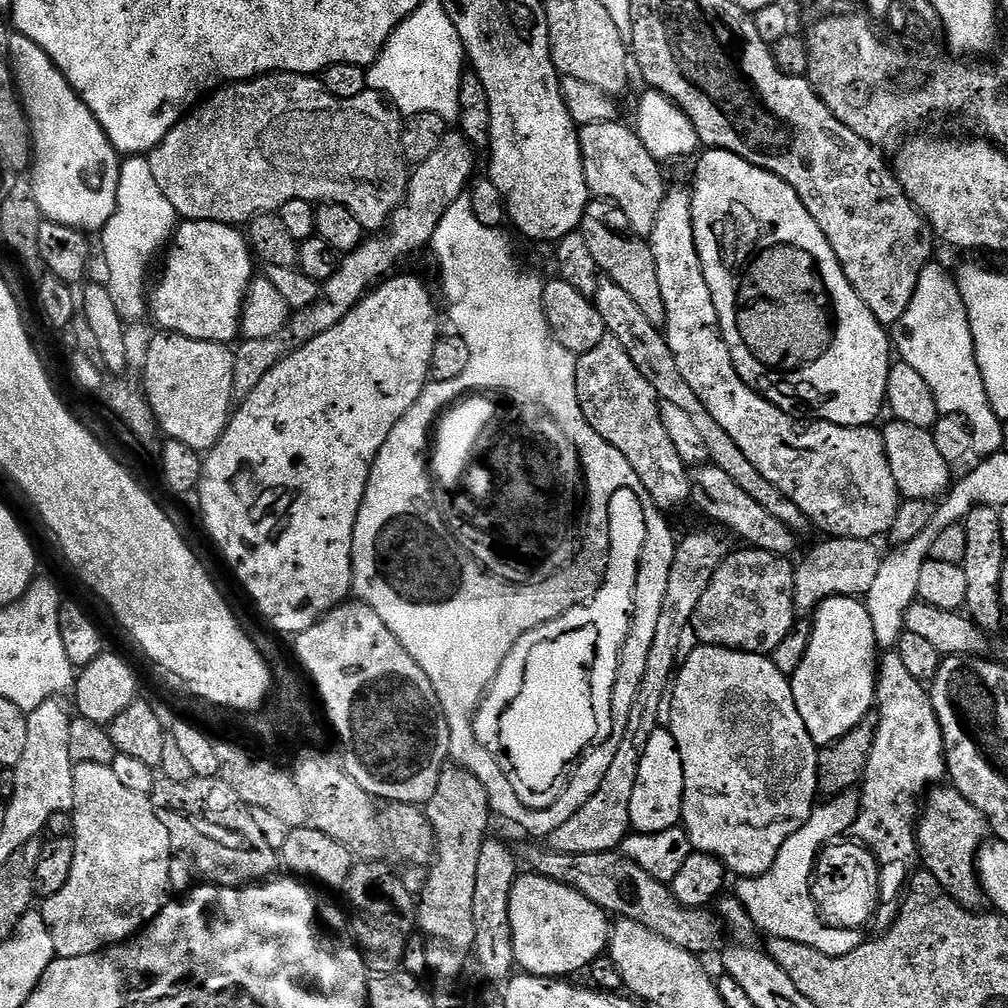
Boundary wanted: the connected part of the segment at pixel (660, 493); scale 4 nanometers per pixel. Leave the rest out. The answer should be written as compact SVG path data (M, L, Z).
M610 334L604 335L602 342L594 350L579 353L576 361L576 385L578 386L578 406L586 414L586 422L602 434L614 450L622 450L626 462L634 466L634 474L642 486L652 496L660 511L668 514L671 508L680 508L692 498L692 487L688 477L689 465L678 458L678 449L670 442L666 426L662 426L660 395L642 378L642 370L630 362L630 354L622 350L622 342Z

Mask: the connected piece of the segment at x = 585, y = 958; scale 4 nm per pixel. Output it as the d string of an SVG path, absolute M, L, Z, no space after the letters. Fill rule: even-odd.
M533 872L516 877L511 890L510 920L514 934L515 960L519 969L527 975L548 979L566 978L578 971L585 971L597 957L607 951L608 938L611 936L610 918L604 909L590 902L580 892Z

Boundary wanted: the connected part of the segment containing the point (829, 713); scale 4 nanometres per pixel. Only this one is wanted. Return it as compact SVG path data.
M832 596L823 600L814 610L811 621L810 650L806 650L802 666L798 666L790 679L798 714L802 714L802 722L806 722L813 742L823 746L842 739L873 711L878 645L868 605L855 596Z

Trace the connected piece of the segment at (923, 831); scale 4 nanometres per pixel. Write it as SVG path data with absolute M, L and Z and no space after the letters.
M936 786L927 793L918 821L918 860L924 863L921 864L923 871L938 878L938 886L963 908L980 910L985 907L984 887L976 872L976 853L985 843L984 835L989 832L990 825L982 810L971 804L957 788Z

